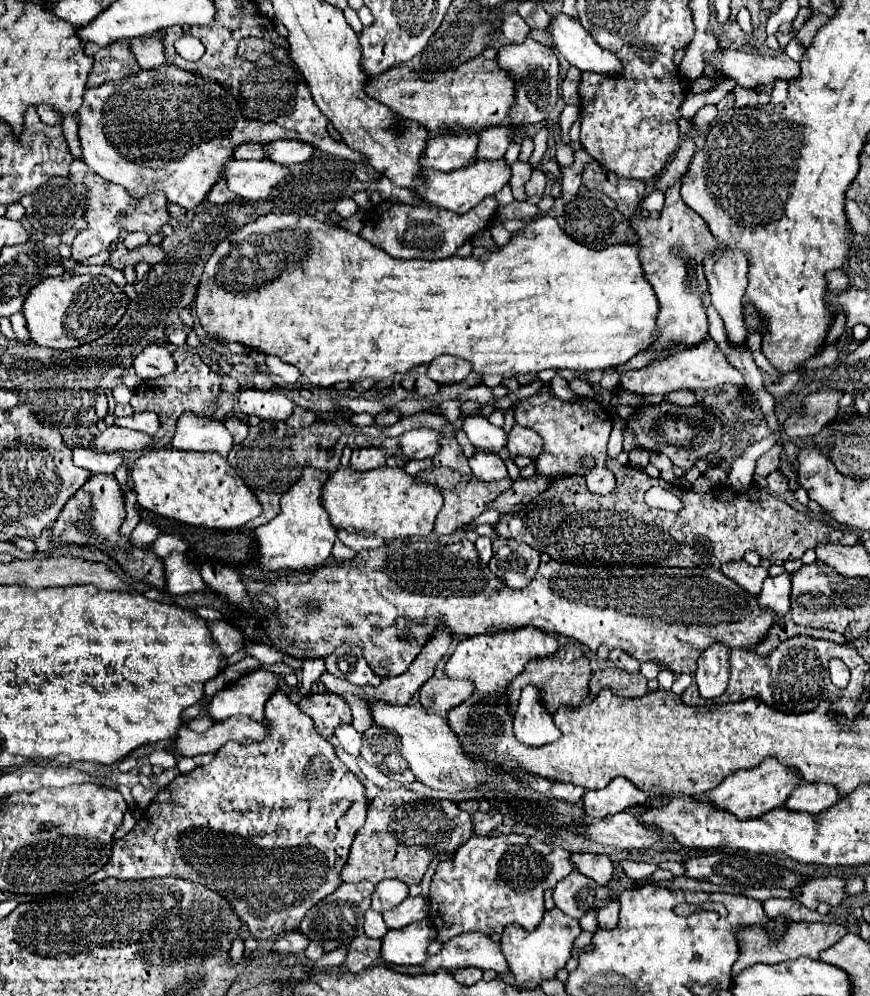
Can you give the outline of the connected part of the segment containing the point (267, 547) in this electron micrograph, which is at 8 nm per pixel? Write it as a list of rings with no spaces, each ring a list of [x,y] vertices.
[[[304,468],[302,478],[282,496],[280,514],[264,526],[254,530],[258,544],[256,568],[262,574],[272,574],[278,570],[306,570],[310,566],[320,566],[332,552],[336,530],[320,506],[320,488],[326,482],[328,472],[318,472],[316,468]]]

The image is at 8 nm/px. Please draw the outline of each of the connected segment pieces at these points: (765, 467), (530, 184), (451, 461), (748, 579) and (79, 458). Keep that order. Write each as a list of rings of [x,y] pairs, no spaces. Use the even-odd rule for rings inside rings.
[[[772,446],[770,452],[766,452],[766,454],[762,454],[762,456],[758,458],[758,462],[756,462],[756,472],[754,472],[754,482],[756,482],[758,476],[764,476],[764,474],[768,474],[768,472],[778,470],[778,466],[780,466],[780,446]]]
[[[538,168],[532,172],[530,180],[524,184],[524,188],[526,188],[526,194],[528,194],[528,196],[542,194],[542,192],[544,192],[544,186],[546,186],[546,176],[544,176],[544,172],[542,172],[542,170],[538,170]]]
[[[454,438],[442,440],[442,450],[438,452],[438,456],[434,456],[434,466],[446,466],[460,474],[472,474],[468,466],[468,458],[464,456],[460,444]]]
[[[744,560],[738,562],[726,562],[722,564],[722,574],[734,580],[738,586],[742,586],[750,594],[758,594],[762,590],[762,582],[768,576],[768,570],[762,566],[750,566]]]
[[[76,446],[74,448],[74,464],[90,470],[90,472],[104,472],[104,474],[114,474],[120,466],[124,466],[124,456],[118,452],[112,454],[98,454],[86,446]]]

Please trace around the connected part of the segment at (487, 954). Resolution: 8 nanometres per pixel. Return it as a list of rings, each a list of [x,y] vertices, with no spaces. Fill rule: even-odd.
[[[478,932],[462,934],[446,942],[436,956],[430,956],[426,960],[424,970],[434,972],[438,968],[446,968],[452,972],[466,966],[474,966],[482,970],[490,968],[490,970],[496,970],[498,974],[508,972],[508,962],[502,954],[500,942]]]

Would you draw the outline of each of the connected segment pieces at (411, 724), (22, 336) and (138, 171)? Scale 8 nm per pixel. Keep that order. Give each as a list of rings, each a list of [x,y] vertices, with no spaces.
[[[370,700],[370,714],[376,726],[394,730],[400,734],[402,740],[402,758],[408,762],[408,768],[416,776],[416,780],[424,782],[430,788],[446,790],[446,792],[460,792],[464,788],[474,788],[478,782],[486,780],[488,776],[500,772],[494,766],[486,766],[482,762],[472,762],[464,756],[458,738],[448,728],[446,720],[438,714],[424,712],[414,704],[390,704],[384,700]]]
[[[18,312],[18,314],[14,314],[12,318],[10,318],[10,322],[12,322],[12,330],[14,330],[14,334],[18,336],[18,340],[30,340],[30,336],[26,336],[26,322],[22,320],[22,312]]]
[[[246,38],[240,42],[237,54],[248,62],[258,62],[264,54],[270,54],[276,62],[292,70],[296,78],[292,112],[272,122],[250,120],[244,116],[238,96],[234,96],[228,86],[186,72],[176,64],[162,64],[84,92],[84,102],[76,112],[84,162],[100,178],[124,186],[136,198],[152,190],[164,190],[170,202],[192,210],[206,200],[212,186],[222,178],[224,166],[232,160],[234,150],[246,142],[270,144],[280,138],[290,138],[352,162],[364,160],[362,154],[356,154],[344,142],[330,138],[326,130],[328,118],[316,108],[306,80],[290,54],[286,54],[286,48],[278,48],[262,38]]]

